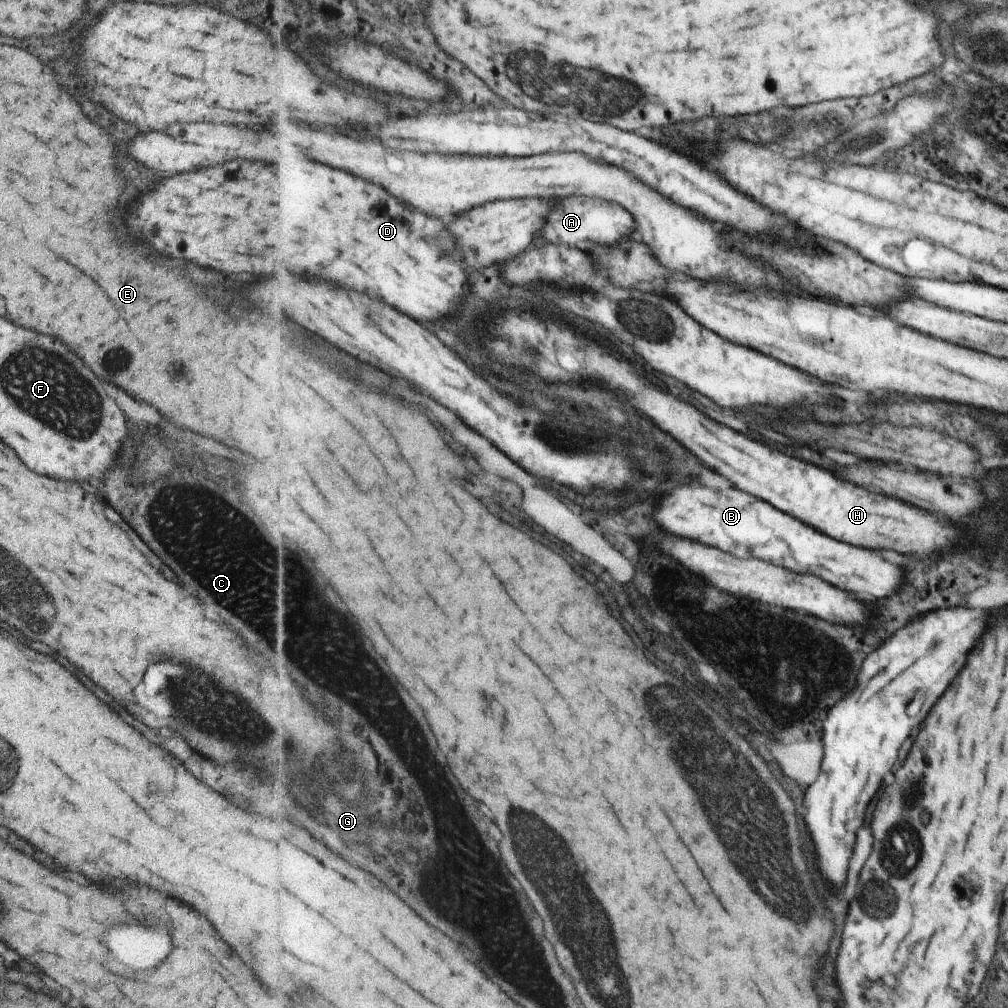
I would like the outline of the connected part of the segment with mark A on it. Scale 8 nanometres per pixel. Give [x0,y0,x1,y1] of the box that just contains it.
[543,196,635,250]

